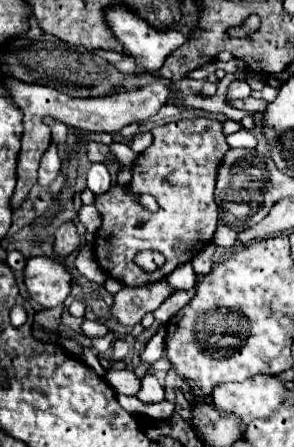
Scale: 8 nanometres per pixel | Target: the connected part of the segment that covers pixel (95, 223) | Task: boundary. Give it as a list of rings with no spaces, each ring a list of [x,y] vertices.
[[[83,205],[81,213],[79,213],[79,219],[89,233],[95,233],[101,227],[101,213],[97,211],[95,205]]]

